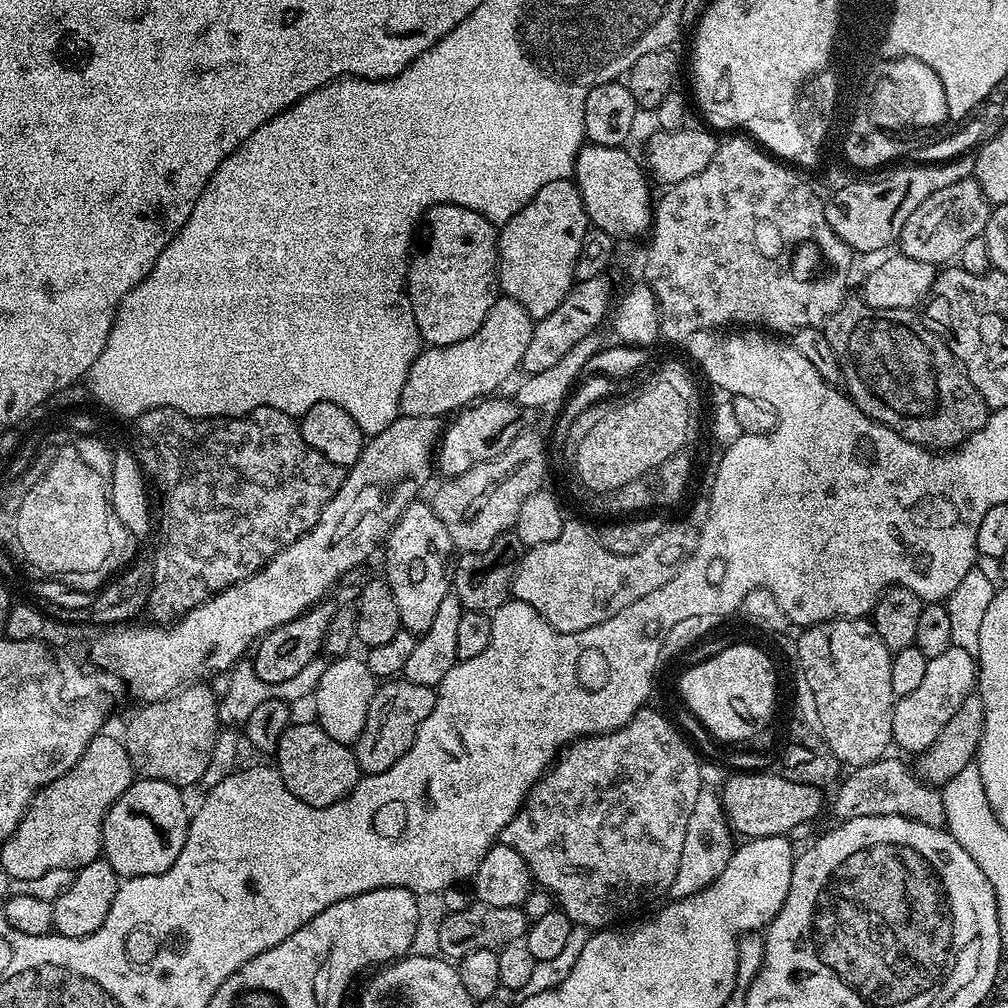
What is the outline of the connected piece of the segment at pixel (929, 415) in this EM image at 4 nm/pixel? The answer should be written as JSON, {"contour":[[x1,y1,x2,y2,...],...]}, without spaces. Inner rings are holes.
{"contour":[[863,302,850,304,851,303,841,307,839,312,835,312,833,316,830,317,826,324,826,331,828,333,830,346,838,358,840,374,841,377,843,377,842,384,846,389,847,395,851,396,853,402,857,404,871,420,876,420,878,423,886,425,904,440,909,440,915,444,923,444,924,447,933,450,951,450,959,446,963,440,969,440,978,430,982,430,982,426,988,421,990,415,990,409,987,402,982,398,982,394,978,394,978,390,972,385,967,374,964,373,960,363,956,360,956,355,945,346,940,337,934,335,934,333,924,324,923,319,921,319,913,309,870,308]]}

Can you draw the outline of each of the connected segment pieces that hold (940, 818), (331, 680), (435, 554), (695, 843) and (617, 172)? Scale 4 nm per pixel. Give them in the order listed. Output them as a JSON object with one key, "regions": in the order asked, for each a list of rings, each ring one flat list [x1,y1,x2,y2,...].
{"regions":[[[892,754,869,764,853,767,849,772,852,773,839,781,841,784,836,792,836,801,833,804,831,801,830,804,830,812,832,808,837,821,867,816,905,816,926,826,945,827,940,788,920,779,909,765,907,768,902,761,895,760]],[[349,654,333,659,315,688,315,723,319,724,322,730,326,730,326,734,330,734,334,742,355,745,356,739,362,734,362,726,366,726,366,714,370,710,370,702,377,687,377,677,373,676,361,657,359,660,356,654]],[[413,502,400,515,382,548,382,576,394,594,394,602,398,602,400,627,413,634,430,630,430,622,434,622,434,614,442,598,446,598,450,591,450,561,453,559,452,552,454,553,452,539,446,526,442,526,442,518,438,518,431,503,420,503]],[[701,791,698,802,694,802,694,810,690,814,690,822,686,822,686,842,682,846,682,862,678,862,678,874,672,883,671,895,692,896,710,886,726,870,726,862,730,862,734,851,733,833,724,815,724,806,715,791]],[[585,143,576,156,574,183,582,194,582,206,593,228,623,242,627,236,640,236,649,231,654,215,654,196,644,178,645,169,627,152,627,147,611,148,605,144]]]}

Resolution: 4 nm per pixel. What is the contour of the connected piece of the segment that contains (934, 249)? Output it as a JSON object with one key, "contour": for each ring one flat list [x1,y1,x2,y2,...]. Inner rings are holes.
{"contour":[[976,179,954,182,951,186,930,194,930,198,926,198,926,202,922,202,922,206,918,206,918,210,914,210,910,218,906,218,906,226,902,226,898,241,899,251,918,262,947,265,959,257,962,246,966,246,970,238,983,236,992,210,993,205,988,203,986,194]]}

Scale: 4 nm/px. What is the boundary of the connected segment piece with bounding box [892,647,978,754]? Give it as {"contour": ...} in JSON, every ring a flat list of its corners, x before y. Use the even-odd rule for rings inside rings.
{"contour":[[948,648,943,654,931,657,922,683,911,694,899,697,892,705,892,738,895,747,908,752,925,752,938,734,954,718,958,706,967,696,973,695,978,684,978,660,973,653,961,648]]}

